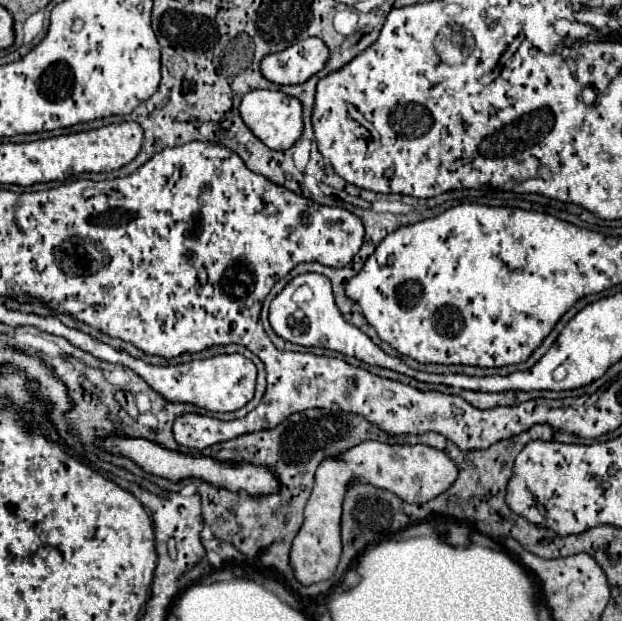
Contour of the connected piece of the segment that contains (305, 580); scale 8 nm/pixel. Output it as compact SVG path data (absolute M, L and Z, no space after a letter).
M367 441L359 447L353 447L341 459L325 459L315 473L315 487L305 505L305 521L297 537L293 539L291 549L291 567L295 577L303 585L327 581L341 557L341 539L339 539L339 521L341 521L341 501L347 489L347 483L361 481L375 487L387 489L399 495L407 503L427 503L447 491L457 479L459 469L455 461L443 451L429 445L389 445L379 441Z

